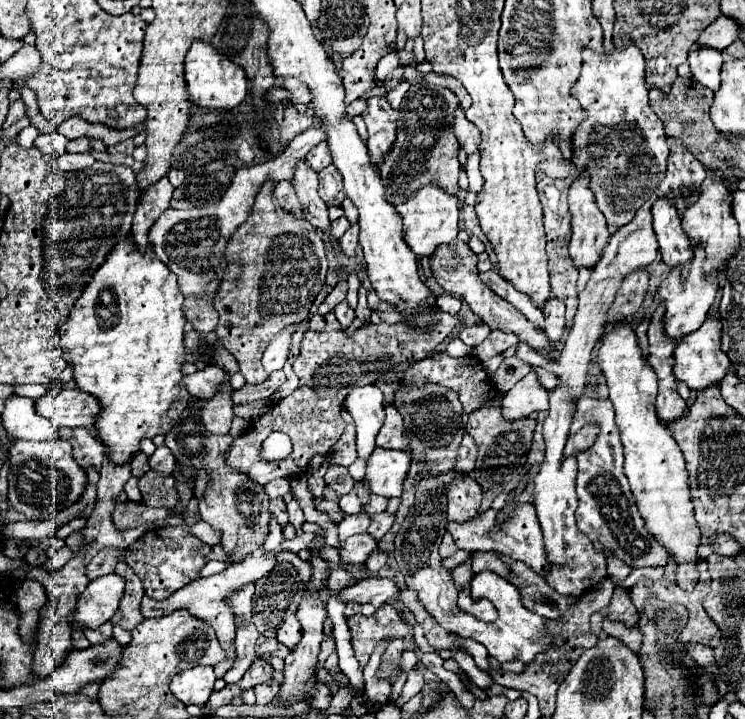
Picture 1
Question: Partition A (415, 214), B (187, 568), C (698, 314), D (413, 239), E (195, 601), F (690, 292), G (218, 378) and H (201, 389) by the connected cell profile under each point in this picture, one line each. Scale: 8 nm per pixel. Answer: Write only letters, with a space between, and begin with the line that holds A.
A D
B
C F
E
G H

